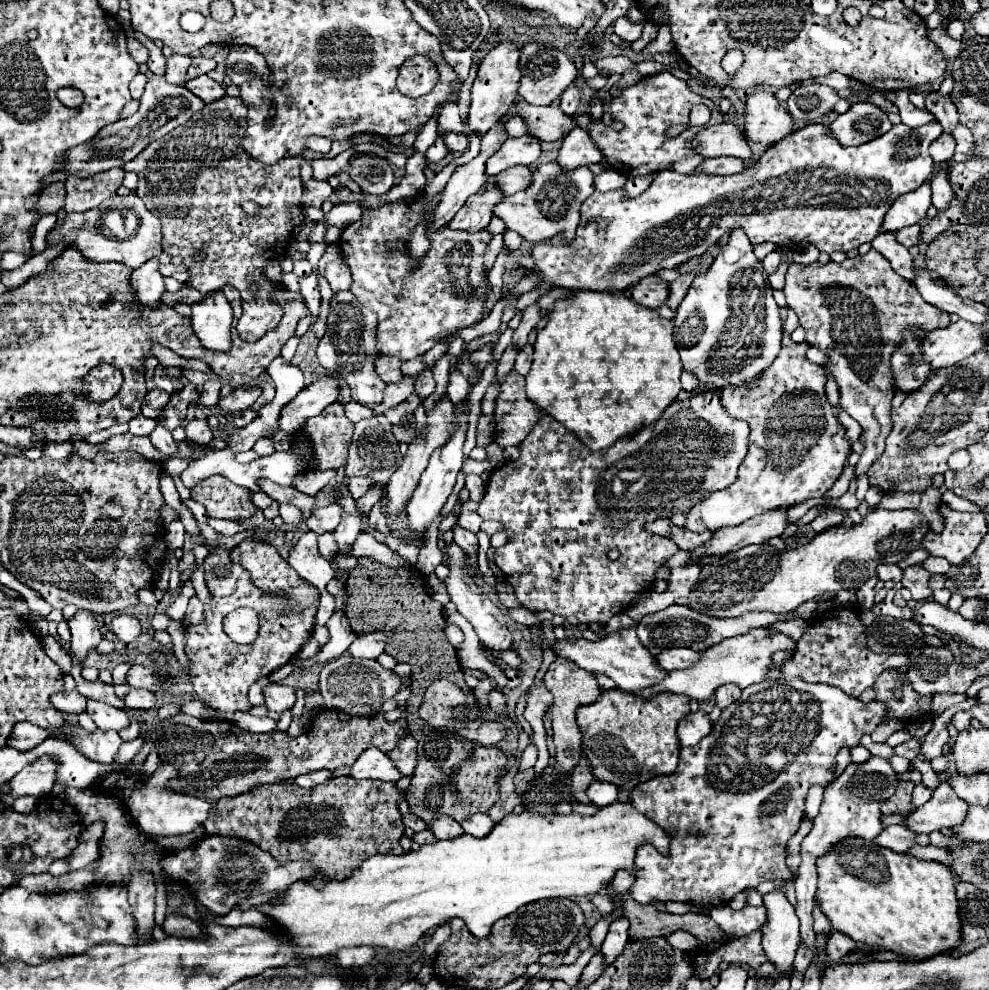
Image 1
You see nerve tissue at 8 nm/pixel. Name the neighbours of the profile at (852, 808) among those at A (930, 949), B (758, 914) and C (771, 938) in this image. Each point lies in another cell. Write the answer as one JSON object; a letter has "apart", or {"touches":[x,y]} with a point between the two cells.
{"A":{"touches":[827,853]},"B":"apart","C":{"touches":[799,925]}}

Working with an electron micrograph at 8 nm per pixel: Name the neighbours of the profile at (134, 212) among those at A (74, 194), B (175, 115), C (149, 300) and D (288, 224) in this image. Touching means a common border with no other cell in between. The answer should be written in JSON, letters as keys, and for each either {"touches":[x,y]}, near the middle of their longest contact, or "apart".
{"A":{"touches":[85,210]},"B":"apart","C":{"touches":[144,262]},"D":{"touches":[154,215]}}

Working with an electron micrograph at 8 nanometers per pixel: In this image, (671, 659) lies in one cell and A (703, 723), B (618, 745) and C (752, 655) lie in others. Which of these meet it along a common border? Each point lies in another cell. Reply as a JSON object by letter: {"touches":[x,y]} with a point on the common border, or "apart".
{"A":"apart","B":"apart","C":{"touches":[688,666]}}

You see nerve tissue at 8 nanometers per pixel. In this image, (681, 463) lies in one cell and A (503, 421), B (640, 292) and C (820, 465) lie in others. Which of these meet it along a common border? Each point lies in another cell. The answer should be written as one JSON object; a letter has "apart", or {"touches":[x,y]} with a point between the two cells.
{"A":{"touches":[532,428]},"B":"apart","C":{"touches":[740,462]}}

